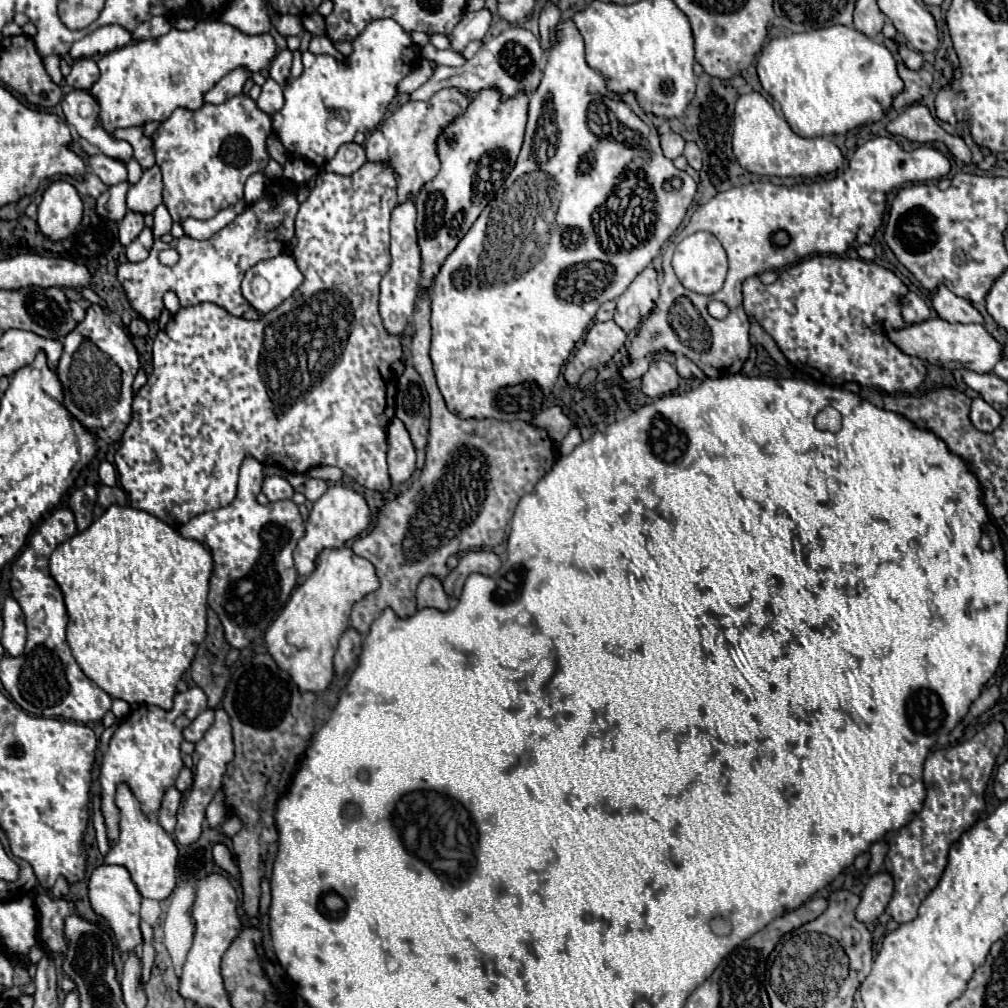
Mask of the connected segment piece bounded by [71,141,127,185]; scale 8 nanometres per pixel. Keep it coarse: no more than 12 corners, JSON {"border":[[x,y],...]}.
{"border":[[77,141],[77,151],[105,185],[127,181],[121,161],[105,155],[87,155]]}

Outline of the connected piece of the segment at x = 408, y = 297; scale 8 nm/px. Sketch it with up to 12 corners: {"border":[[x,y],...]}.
{"border":[[413,199],[391,213],[391,269],[379,312],[401,337],[419,295]]}

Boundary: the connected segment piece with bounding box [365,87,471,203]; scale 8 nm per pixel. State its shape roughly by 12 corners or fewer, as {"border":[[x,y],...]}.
{"border":[[471,95],[407,101],[365,141],[397,173],[399,203],[441,167],[437,137]]}

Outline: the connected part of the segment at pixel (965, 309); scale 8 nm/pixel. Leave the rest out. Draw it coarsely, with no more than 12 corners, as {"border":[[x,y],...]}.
{"border":[[945,285],[933,295],[939,317],[955,323],[981,323],[983,315]]}

